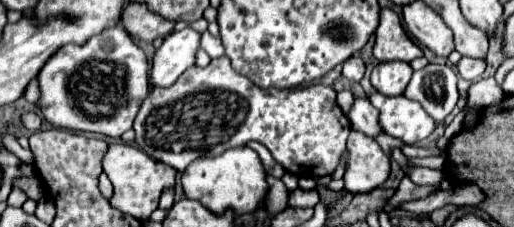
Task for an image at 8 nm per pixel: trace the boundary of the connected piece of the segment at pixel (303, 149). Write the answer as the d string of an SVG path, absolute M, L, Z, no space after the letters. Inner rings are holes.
M226 56L212 60L206 68L190 66L170 88L154 88L142 102L142 108L134 120L136 146L142 148L154 160L160 160L178 172L202 156L218 156L228 148L244 146L250 140L264 144L276 162L296 176L328 176L332 174L346 150L346 138L350 134L350 122L336 104L336 92L332 86L314 83L304 88L262 90L248 78L238 74Z

